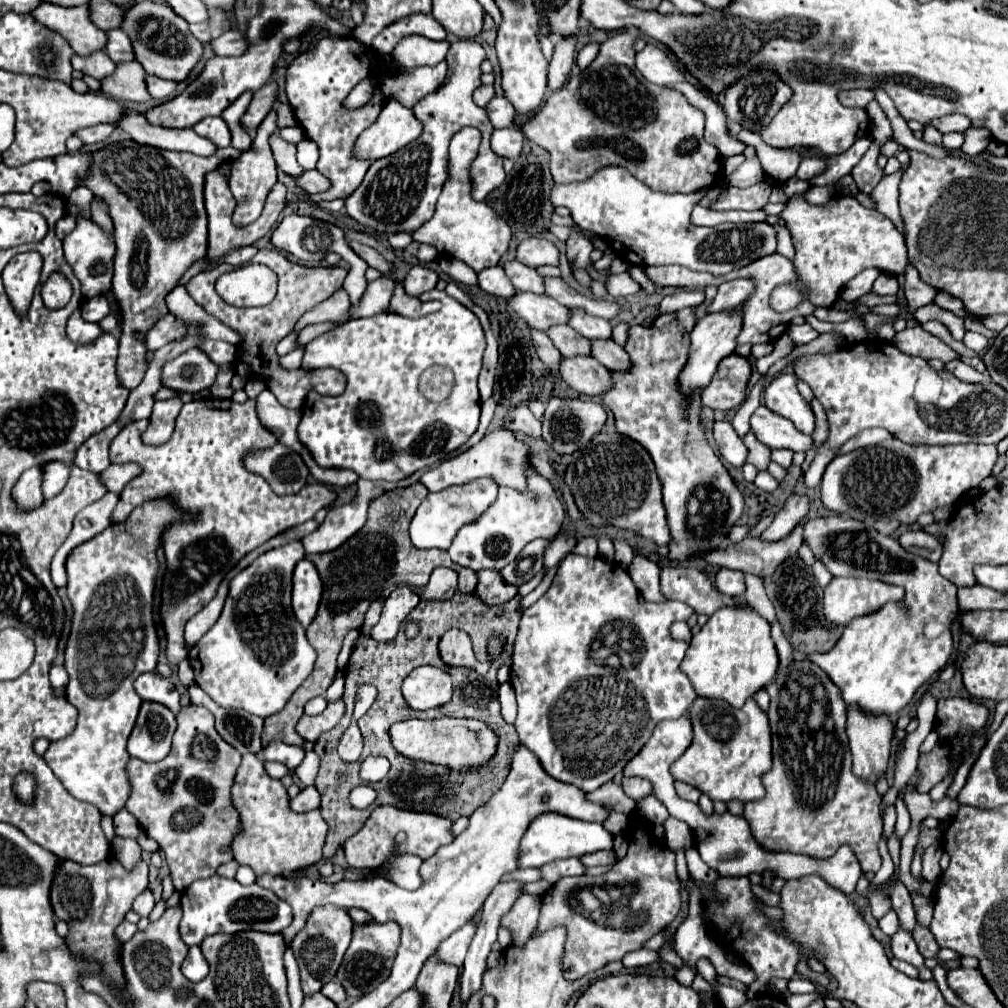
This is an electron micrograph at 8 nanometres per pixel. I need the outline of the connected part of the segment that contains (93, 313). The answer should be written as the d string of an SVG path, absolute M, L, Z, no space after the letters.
M94 296L82 302L82 318L88 322L100 322L108 314L110 314L110 306L106 296Z

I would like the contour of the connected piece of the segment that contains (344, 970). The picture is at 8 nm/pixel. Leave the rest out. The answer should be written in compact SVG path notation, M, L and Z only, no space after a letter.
M370 922L364 926L356 924L350 948L346 950L346 956L336 974L336 980L344 986L346 994L352 998L360 998L372 992L380 982L384 982L390 976L390 968L394 964L398 946L400 946L400 926L396 922L386 922L386 924Z

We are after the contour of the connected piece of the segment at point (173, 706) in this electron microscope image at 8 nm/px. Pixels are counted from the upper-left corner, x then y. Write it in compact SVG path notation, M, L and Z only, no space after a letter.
M146 672L136 678L134 688L138 696L142 696L146 702L158 702L166 706L172 714L178 714L180 710L180 694L174 688L170 678L162 678L156 672Z

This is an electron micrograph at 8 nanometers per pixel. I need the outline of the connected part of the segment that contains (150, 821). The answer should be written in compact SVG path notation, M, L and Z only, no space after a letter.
M190 704L180 710L176 720L178 728L172 750L162 762L146 764L138 758L128 762L132 792L126 810L134 814L142 830L160 844L174 888L182 892L194 880L208 878L220 864L234 860L232 840L242 828L230 790L242 756L220 738L210 710Z

